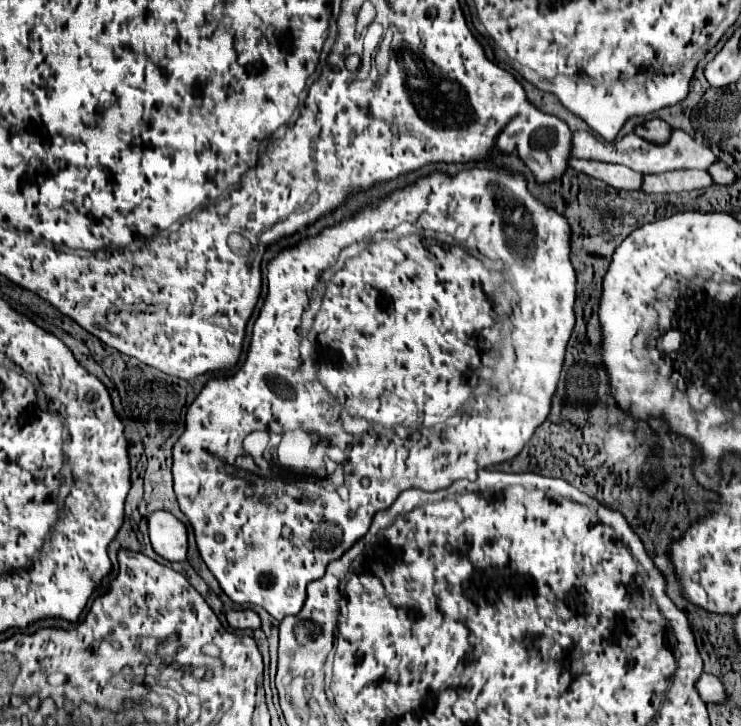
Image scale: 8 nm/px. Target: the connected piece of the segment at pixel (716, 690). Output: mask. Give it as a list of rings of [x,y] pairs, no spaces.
[[[701,674],[697,684],[695,684],[699,696],[705,700],[705,702],[721,702],[725,698],[725,690],[723,690],[723,684],[719,678],[715,678],[713,674]]]

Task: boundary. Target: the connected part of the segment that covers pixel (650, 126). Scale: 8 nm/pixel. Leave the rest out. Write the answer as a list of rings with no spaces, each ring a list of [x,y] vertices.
[[[653,118],[653,120],[647,120],[643,124],[637,124],[635,130],[633,130],[637,136],[649,140],[649,142],[655,142],[655,144],[663,144],[669,134],[671,134],[671,126],[659,118]]]

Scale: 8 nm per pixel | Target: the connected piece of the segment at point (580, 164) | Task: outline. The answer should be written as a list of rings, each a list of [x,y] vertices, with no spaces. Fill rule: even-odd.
[[[571,158],[569,166],[577,172],[583,172],[591,178],[597,178],[613,188],[623,188],[623,190],[639,190],[643,174],[633,172],[627,166],[619,164],[605,164],[605,162],[591,162],[591,160],[577,160]]]

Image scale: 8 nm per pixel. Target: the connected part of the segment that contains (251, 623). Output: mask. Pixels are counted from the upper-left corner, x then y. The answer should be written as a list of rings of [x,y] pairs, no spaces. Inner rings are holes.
[[[249,608],[227,612],[227,622],[229,622],[231,628],[237,628],[237,630],[257,630],[257,628],[261,628],[259,616]]]

